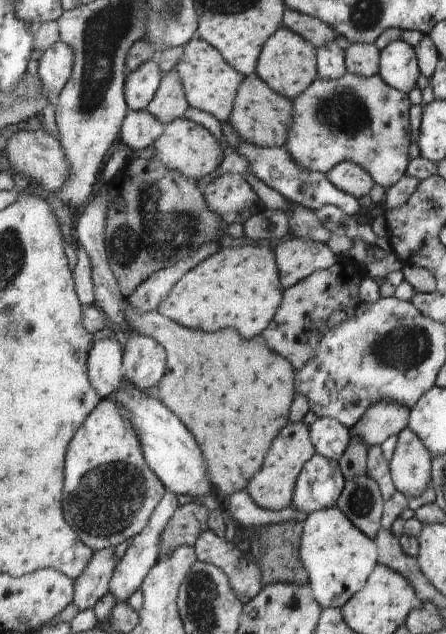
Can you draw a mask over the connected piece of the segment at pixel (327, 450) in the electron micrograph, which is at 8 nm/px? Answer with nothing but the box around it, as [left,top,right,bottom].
[310,417,352,460]

